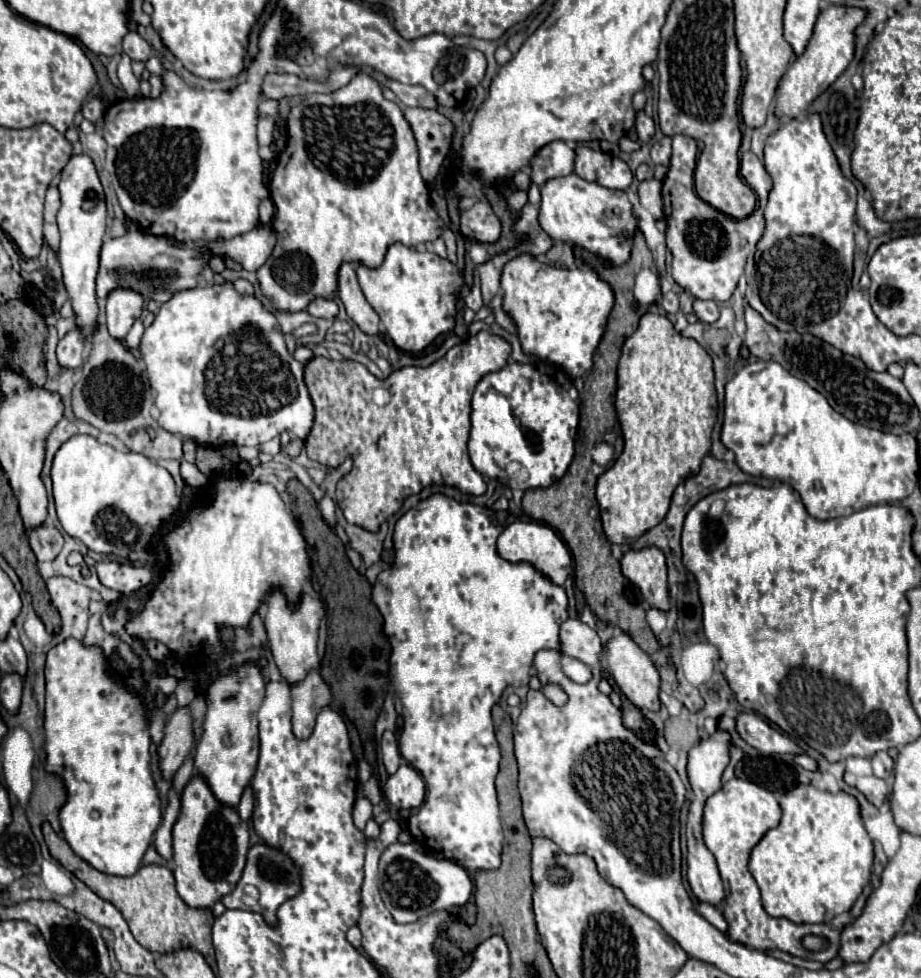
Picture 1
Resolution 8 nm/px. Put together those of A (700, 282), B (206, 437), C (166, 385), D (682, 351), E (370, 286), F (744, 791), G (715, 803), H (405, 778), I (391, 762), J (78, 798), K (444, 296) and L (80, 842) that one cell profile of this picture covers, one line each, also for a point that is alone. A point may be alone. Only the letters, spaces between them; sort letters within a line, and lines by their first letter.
A
B C
D
E K
F G
H
I
J L

